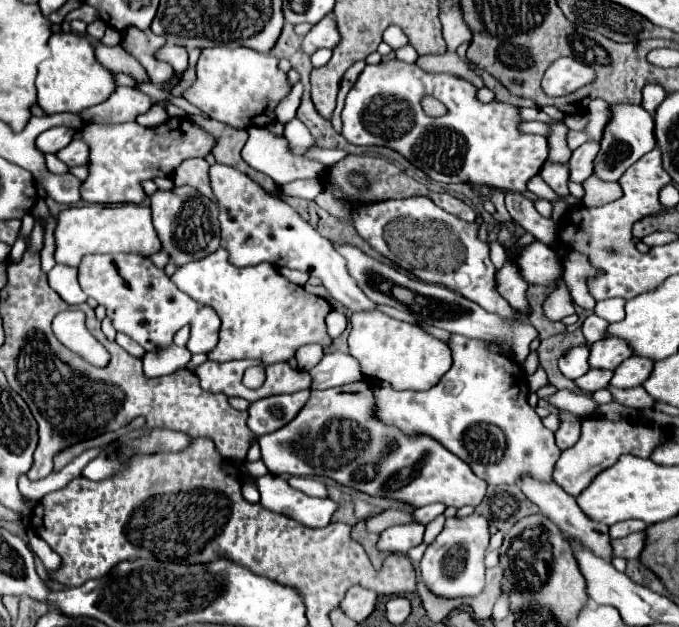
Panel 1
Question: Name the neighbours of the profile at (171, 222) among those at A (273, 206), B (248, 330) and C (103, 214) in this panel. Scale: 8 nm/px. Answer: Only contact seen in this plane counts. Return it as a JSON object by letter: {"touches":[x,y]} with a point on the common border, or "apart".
{"A":{"touches":[218,220]},"B":{"touches":[199,259]},"C":{"touches":[154,226]}}

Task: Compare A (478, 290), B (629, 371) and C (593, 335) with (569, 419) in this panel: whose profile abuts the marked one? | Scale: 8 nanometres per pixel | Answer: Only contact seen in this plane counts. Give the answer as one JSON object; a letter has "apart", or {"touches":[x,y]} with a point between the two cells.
{"A":"apart","B":"apart","C":"apart"}

